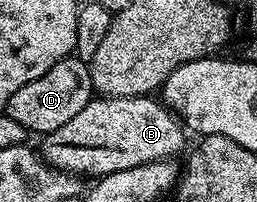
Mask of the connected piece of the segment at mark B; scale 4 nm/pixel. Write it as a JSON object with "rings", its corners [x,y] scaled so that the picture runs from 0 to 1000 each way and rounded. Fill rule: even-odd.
{"rings":[[[588,470],[358,480],[300,579],[163,673],[160,762],[187,817],[230,847],[272,847],[311,876],[397,876],[533,817],[677,792],[677,767],[728,708],[712,649],[716,614]]]}

